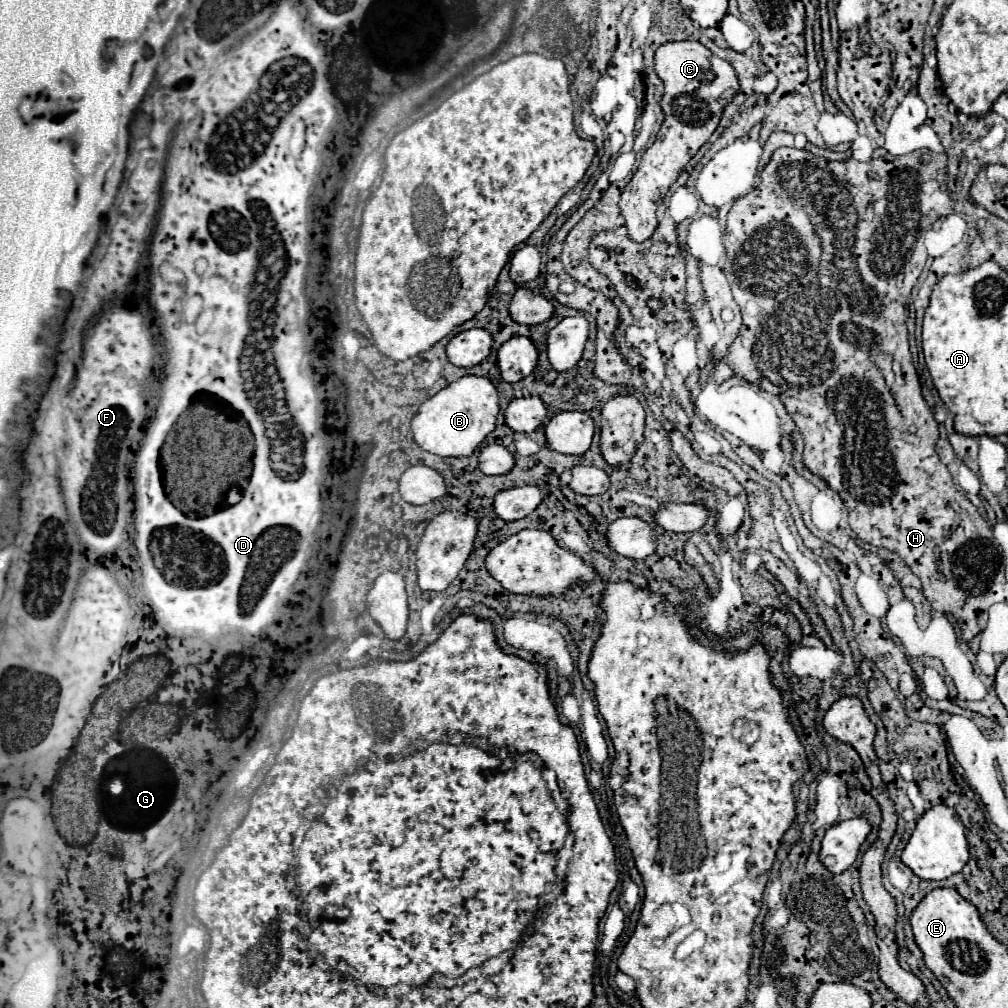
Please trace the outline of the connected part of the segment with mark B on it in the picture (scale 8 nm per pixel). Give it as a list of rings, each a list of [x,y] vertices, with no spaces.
[[[466,375],[434,397],[426,399],[412,419],[414,441],[428,453],[440,457],[470,457],[476,447],[496,429],[500,415],[500,393],[486,377]]]

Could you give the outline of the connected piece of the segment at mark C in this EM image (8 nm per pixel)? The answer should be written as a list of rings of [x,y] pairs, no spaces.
[[[698,41],[664,43],[658,47],[654,63],[666,91],[660,103],[664,111],[664,125],[654,145],[642,155],[632,181],[622,191],[620,213],[626,219],[626,231],[632,241],[646,241],[652,237],[658,227],[656,211],[662,205],[668,189],[676,183],[696,151],[716,131],[726,103],[734,99],[736,91],[740,91],[734,67],[728,61],[712,55]]]

